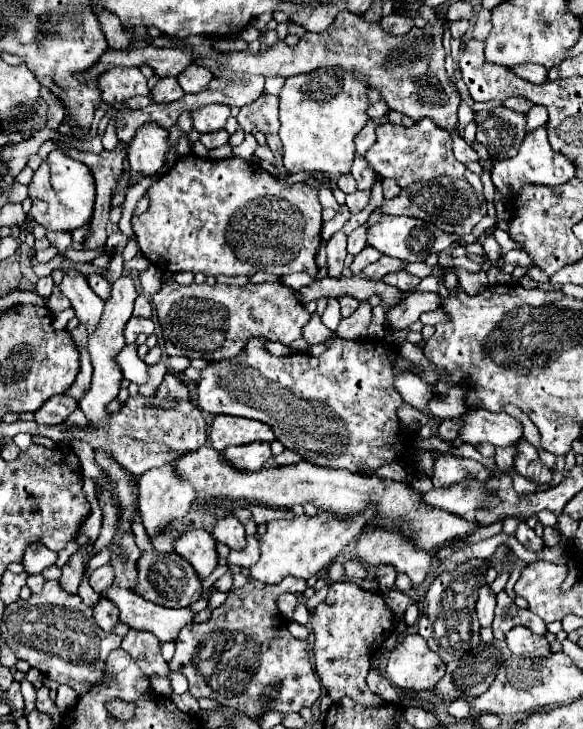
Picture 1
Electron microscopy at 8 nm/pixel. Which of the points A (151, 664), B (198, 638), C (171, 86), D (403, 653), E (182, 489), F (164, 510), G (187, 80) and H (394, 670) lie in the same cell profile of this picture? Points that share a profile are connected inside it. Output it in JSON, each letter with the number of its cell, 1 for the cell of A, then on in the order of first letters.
{"A":1,"B":2,"C":3,"D":4,"E":5,"F":5,"G":6,"H":4}

